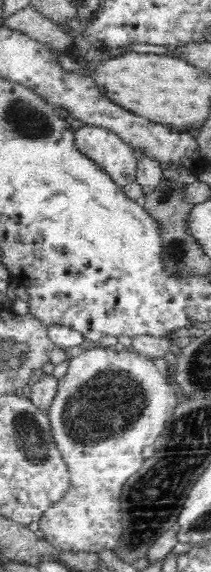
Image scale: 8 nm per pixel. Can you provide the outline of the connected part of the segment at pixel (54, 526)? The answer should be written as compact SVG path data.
M93 345L70 358L68 364L67 373L58 381L56 396L46 413L50 418L52 440L67 467L69 483L66 494L47 507L40 517L40 531L51 549L63 554L100 551L116 554L116 551L120 551L122 535L125 534L121 511L122 489L144 466L144 449L156 443L166 423L174 415L178 406L177 392L148 357L121 347Z

